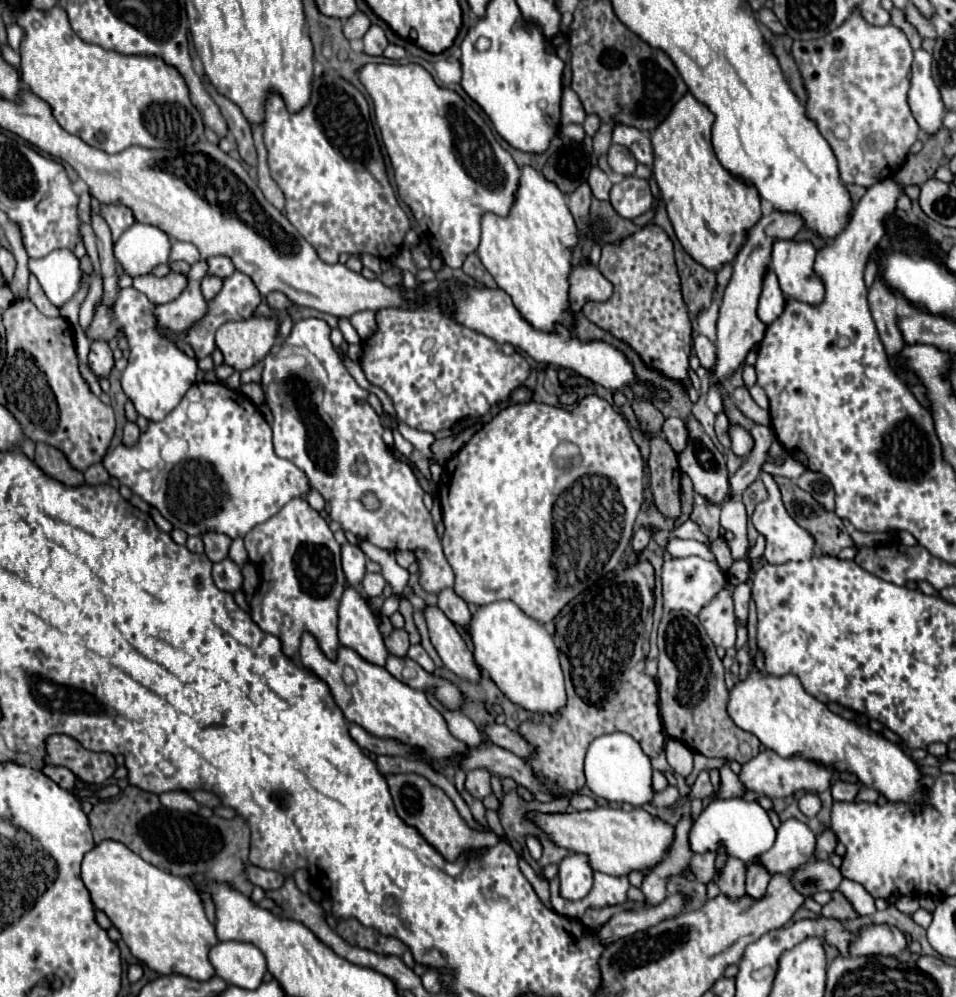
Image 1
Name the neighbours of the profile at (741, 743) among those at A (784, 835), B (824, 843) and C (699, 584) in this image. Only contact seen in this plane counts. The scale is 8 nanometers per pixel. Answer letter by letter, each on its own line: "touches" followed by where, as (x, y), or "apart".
A: apart
B: apart
C: touches (682, 610)

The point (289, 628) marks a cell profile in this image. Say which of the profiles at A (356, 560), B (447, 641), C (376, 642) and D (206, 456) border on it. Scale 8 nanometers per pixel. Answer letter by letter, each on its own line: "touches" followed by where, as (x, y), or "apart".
A: touches (341, 565)
B: apart
C: touches (337, 615)
D: touches (272, 516)

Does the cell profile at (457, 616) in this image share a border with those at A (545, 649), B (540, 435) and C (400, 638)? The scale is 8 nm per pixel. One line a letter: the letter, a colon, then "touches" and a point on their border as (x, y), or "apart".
A: touches (468, 622)
B: touches (459, 595)
C: apart

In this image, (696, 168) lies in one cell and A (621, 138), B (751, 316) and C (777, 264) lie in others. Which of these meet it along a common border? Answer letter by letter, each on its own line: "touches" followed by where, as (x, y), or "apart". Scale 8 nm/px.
A: touches (652, 149)
B: touches (746, 237)
C: apart

